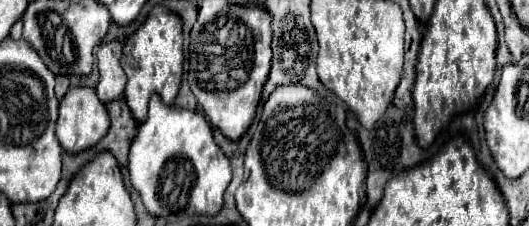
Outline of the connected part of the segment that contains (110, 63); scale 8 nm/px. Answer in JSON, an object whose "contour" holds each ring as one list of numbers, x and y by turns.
{"contour":[[119,40,105,42,97,50,97,64,99,64,101,78,99,78,95,92,97,92,99,100,105,104,123,96,123,90,125,90,127,78,119,66,121,52,123,52,123,42,119,42]]}

